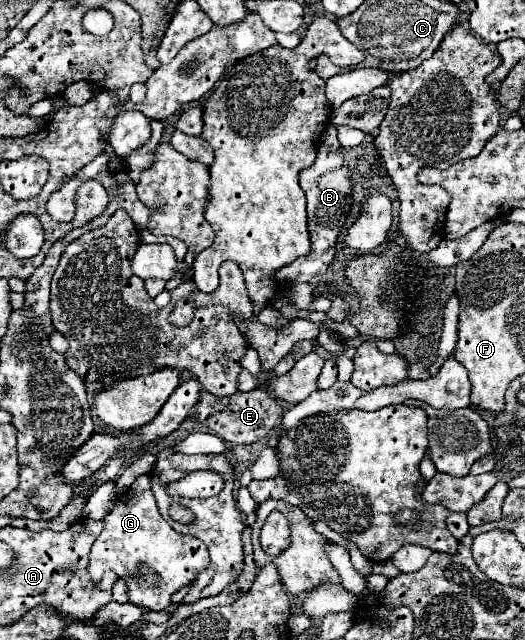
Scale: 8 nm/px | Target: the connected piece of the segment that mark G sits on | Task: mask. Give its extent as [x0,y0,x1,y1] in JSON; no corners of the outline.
[87,476,209,612]

